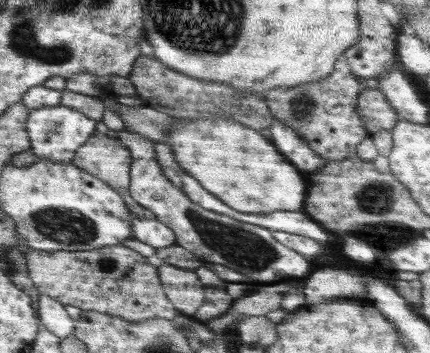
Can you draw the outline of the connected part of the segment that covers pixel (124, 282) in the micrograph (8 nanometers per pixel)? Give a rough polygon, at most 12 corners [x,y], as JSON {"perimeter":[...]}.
{"perimeter":[[123,244],[32,250],[40,294],[131,322],[174,321],[157,269]]}

